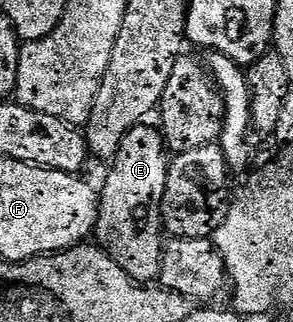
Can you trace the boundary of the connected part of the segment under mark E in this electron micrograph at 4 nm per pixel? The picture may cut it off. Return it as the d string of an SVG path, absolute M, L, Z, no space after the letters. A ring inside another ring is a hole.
M137 125L126 133L118 149L112 172L102 187L102 215L112 226L116 247L120 250L124 272L141 285L160 278L160 259L166 242L166 200L170 152L164 136L155 126Z

